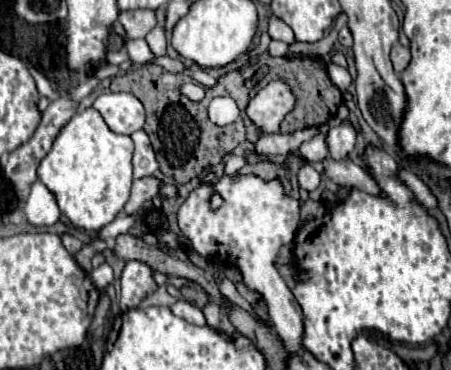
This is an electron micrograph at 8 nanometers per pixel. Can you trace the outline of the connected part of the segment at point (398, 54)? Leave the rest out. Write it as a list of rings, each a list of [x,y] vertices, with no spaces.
[[[399,42],[393,44],[393,50],[391,50],[391,62],[393,62],[393,68],[397,74],[401,74],[407,66],[409,66],[409,60],[411,60],[411,52],[409,48],[401,46]]]

